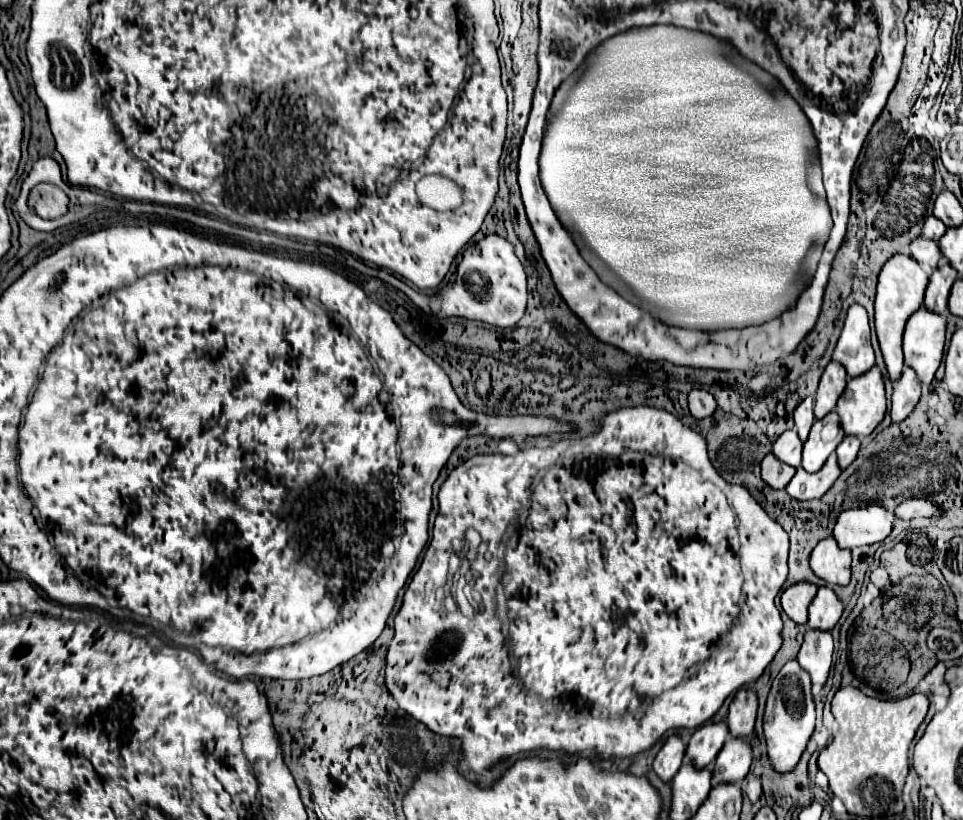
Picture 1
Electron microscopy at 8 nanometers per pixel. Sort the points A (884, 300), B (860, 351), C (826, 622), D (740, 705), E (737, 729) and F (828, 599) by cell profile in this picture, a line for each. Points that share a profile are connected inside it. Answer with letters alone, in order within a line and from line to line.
A
B
C F
D E

